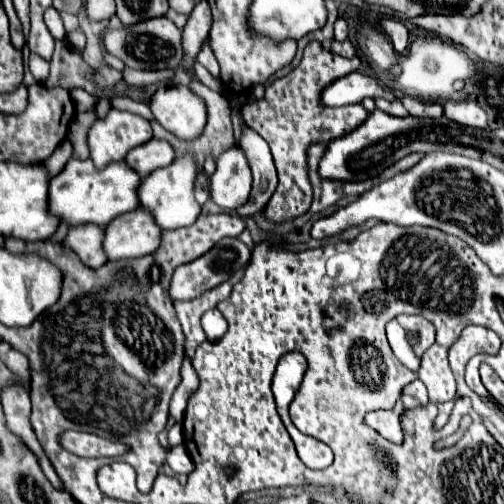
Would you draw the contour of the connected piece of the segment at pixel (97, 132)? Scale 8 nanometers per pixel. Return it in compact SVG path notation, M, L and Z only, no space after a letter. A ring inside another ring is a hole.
M112 108L106 118L96 120L88 132L90 158L96 168L104 168L108 162L124 160L128 150L148 142L152 138L152 126L138 114Z

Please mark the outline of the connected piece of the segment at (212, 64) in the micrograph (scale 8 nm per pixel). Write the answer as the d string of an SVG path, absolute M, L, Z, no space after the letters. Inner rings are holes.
M206 38L202 50L200 50L197 56L197 62L203 63L204 67L216 78L219 77L220 67L210 48L209 39Z

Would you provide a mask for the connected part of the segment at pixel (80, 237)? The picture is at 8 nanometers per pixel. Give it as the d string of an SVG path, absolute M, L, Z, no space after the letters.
M84 224L84 226L72 228L68 232L64 244L68 248L76 250L76 254L80 254L80 260L86 266L100 268L108 260L104 248L102 248L102 240L104 240L104 228L100 228L96 224Z

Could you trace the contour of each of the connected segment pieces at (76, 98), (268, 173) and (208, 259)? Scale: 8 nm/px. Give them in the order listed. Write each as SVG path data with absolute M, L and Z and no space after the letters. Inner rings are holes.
M80 88L72 90L71 97L77 112L86 112L91 110L93 105L97 104L100 99L100 97L97 97L94 94L89 94Z
M244 126L240 148L244 150L250 162L254 174L254 186L250 192L250 200L244 206L240 206L236 212L238 216L252 216L260 212L272 198L278 186L278 176L268 143L254 130L248 130L248 126Z
M224 238L210 252L200 256L198 260L194 260L190 264L182 264L180 268L176 268L174 278L172 278L172 286L170 286L170 296L172 296L172 300L194 300L202 292L206 292L206 290L222 284L224 280L228 280L236 270L244 268L248 260L250 260L250 250L242 240Z

